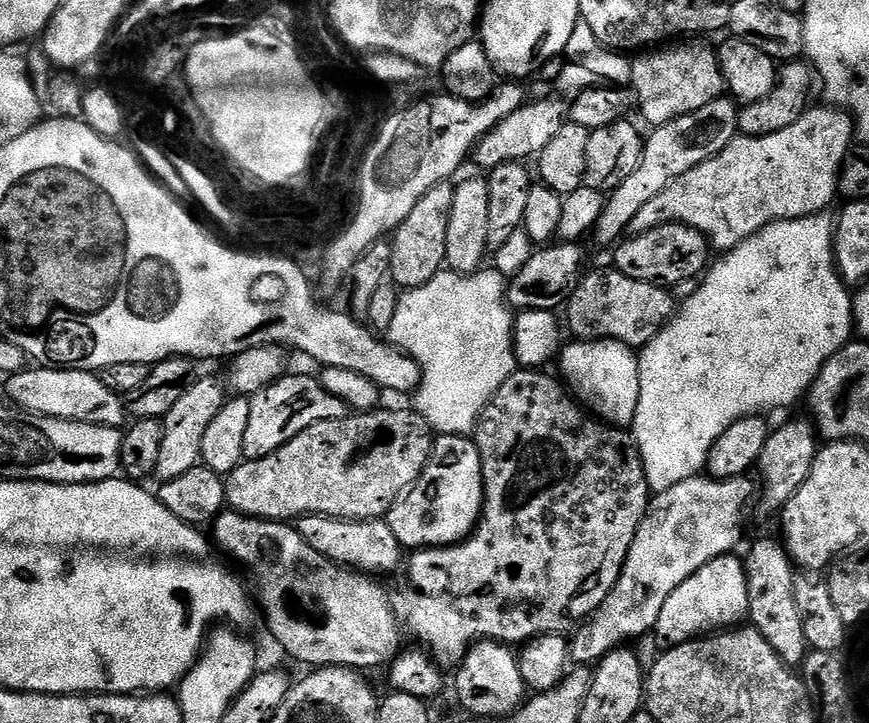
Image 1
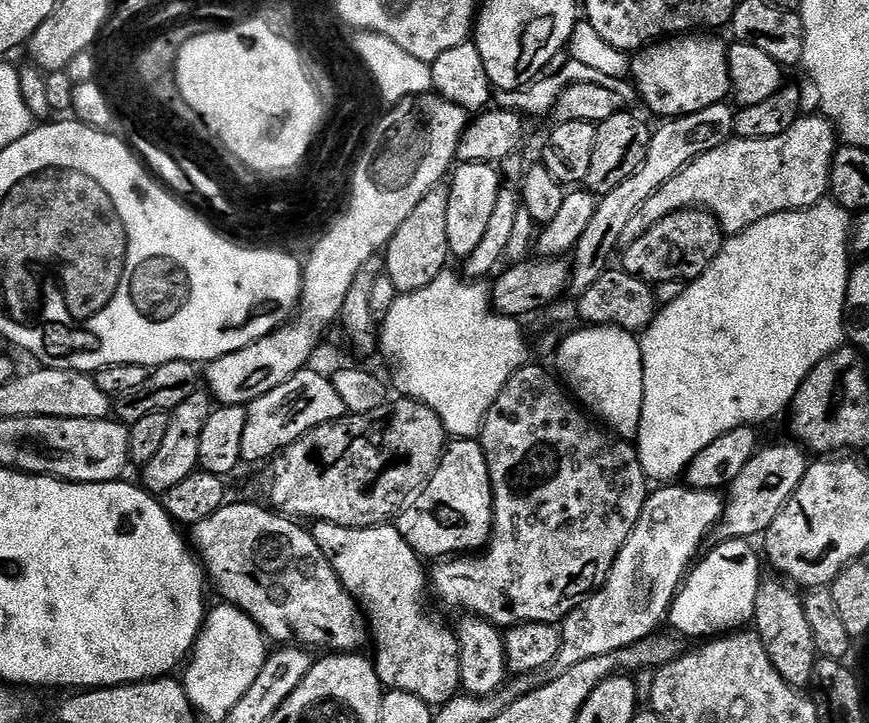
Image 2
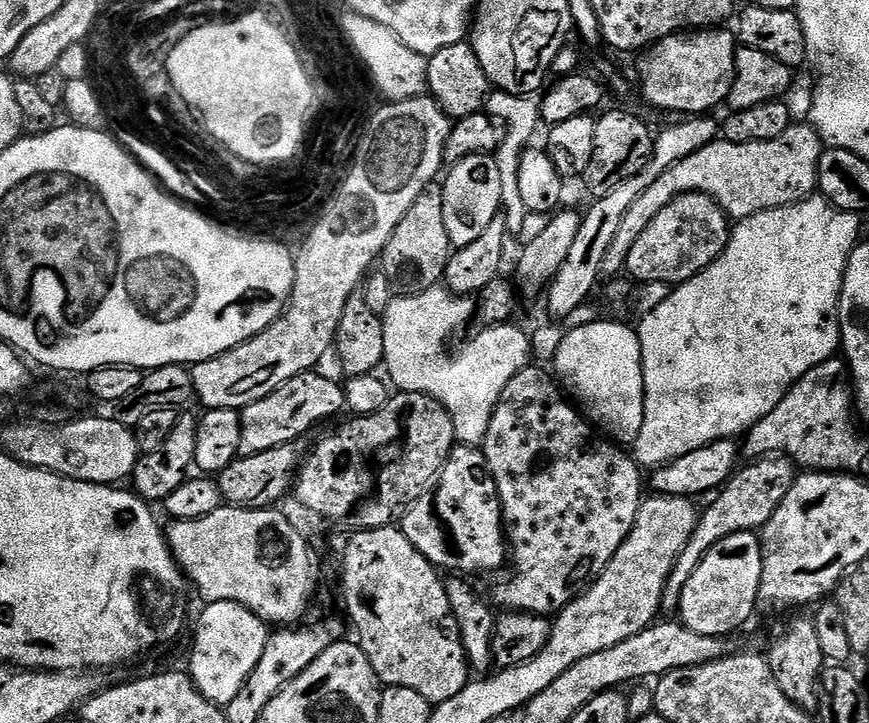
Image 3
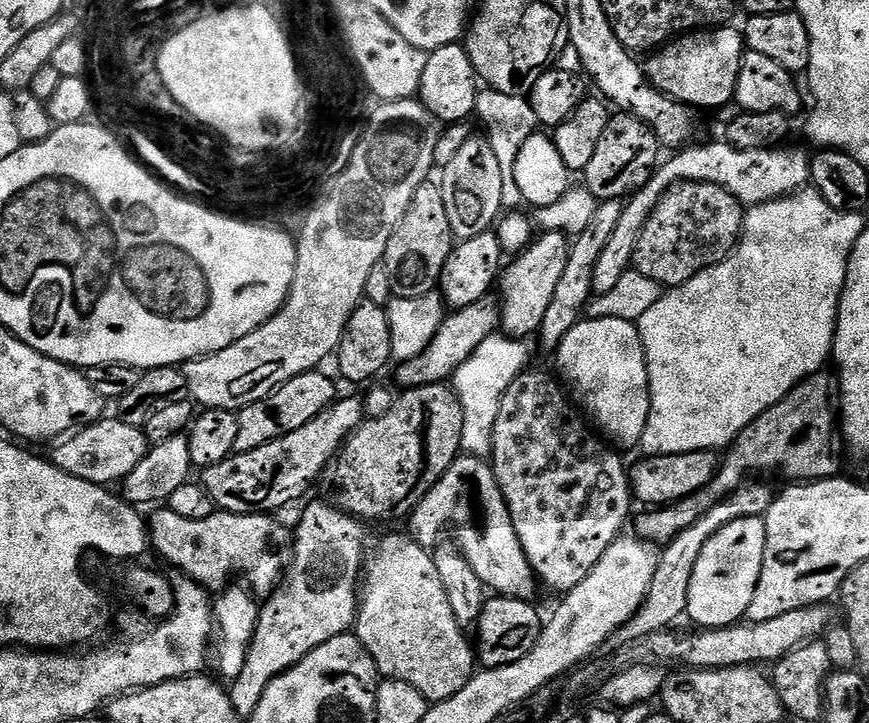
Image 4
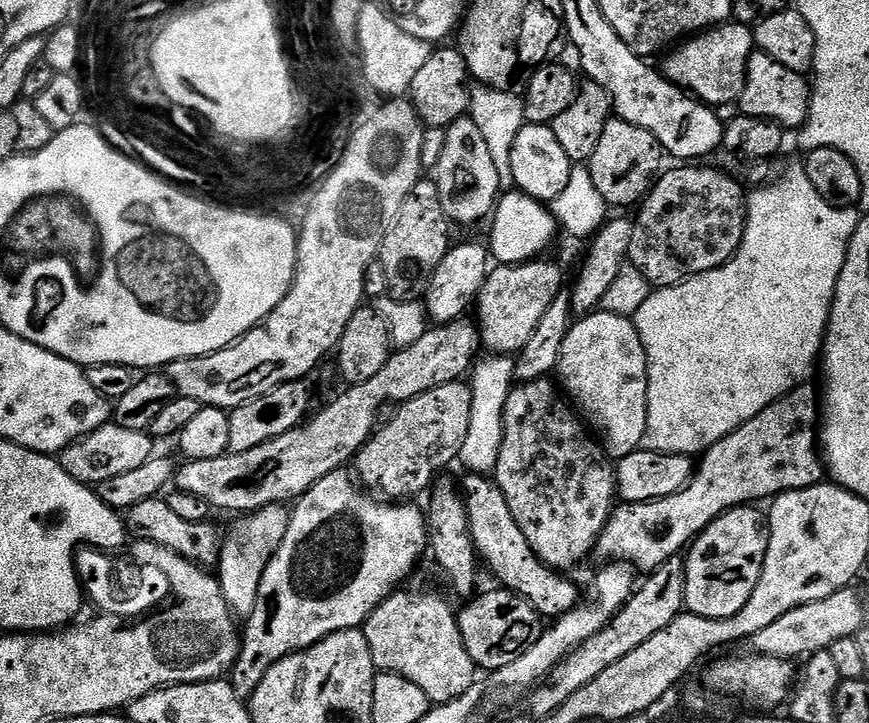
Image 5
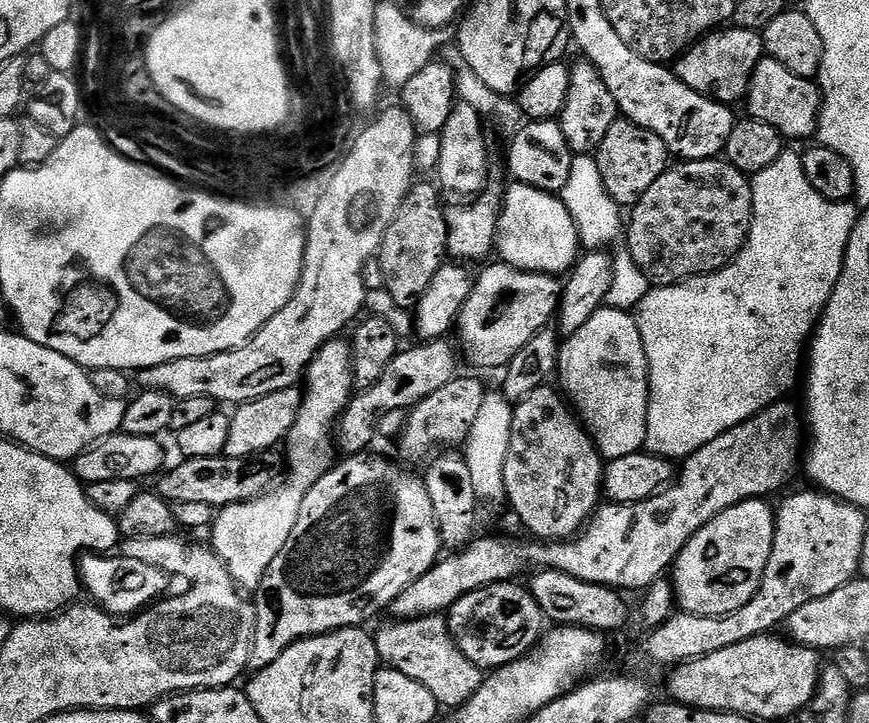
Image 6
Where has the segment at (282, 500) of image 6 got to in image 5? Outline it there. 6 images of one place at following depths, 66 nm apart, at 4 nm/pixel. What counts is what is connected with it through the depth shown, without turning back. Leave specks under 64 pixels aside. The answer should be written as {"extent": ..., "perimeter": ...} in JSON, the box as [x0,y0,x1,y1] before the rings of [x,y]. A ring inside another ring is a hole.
{"extent":[218,504,289,618],"perimeter":[[[271,504],[269,508],[262,508],[255,514],[241,515],[237,519],[240,521],[233,526],[232,533],[223,537],[218,579],[222,594],[237,617],[247,618],[254,610],[254,602],[258,602],[258,586],[262,582],[262,574],[272,561],[282,538],[286,538],[289,515],[287,507]]]}

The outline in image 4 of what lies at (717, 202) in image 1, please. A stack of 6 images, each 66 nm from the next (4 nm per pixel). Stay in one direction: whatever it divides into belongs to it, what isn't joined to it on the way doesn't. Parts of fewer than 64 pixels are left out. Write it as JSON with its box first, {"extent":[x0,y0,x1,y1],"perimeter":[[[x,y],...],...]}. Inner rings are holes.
{"extent":[592,142,810,296],"perimeter":[[[726,142],[720,144],[693,143],[673,151],[672,156],[663,161],[653,172],[650,182],[642,186],[623,201],[624,209],[618,217],[618,226],[614,226],[614,234],[610,234],[606,247],[594,265],[594,282],[592,290],[596,296],[610,294],[618,282],[622,282],[622,274],[632,268],[634,250],[638,246],[638,238],[650,218],[650,214],[658,206],[658,202],[674,185],[683,180],[694,182],[710,182],[722,186],[739,204],[751,206],[765,204],[771,200],[781,200],[799,192],[810,180],[810,156],[800,148],[767,148],[766,150],[738,150]]]}

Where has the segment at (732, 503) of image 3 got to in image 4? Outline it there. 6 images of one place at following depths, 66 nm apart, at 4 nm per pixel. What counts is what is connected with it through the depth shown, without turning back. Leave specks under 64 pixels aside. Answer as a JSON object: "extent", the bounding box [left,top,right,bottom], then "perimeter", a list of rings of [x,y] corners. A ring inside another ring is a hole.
{"extent":[606,482,774,654],"perimeter":[[[745,482],[738,490],[734,490],[723,500],[716,501],[707,512],[701,516],[698,522],[694,522],[686,530],[675,536],[674,539],[663,549],[660,555],[658,570],[654,572],[654,582],[650,584],[650,590],[644,599],[644,605],[638,610],[638,614],[634,618],[630,618],[630,622],[626,622],[626,626],[622,626],[609,638],[606,645],[609,653],[615,654],[633,644],[637,640],[644,640],[650,634],[658,634],[659,632],[667,632],[673,627],[672,624],[679,616],[683,617],[688,611],[688,599],[690,598],[690,578],[694,574],[694,562],[698,562],[698,554],[702,554],[702,546],[706,546],[706,542],[710,542],[710,538],[714,534],[718,534],[718,530],[722,530],[724,526],[730,526],[732,522],[738,522],[740,518],[763,518],[768,513],[772,501],[774,499],[774,491],[772,492],[771,483],[760,482],[764,484],[756,484],[757,482]]]}

